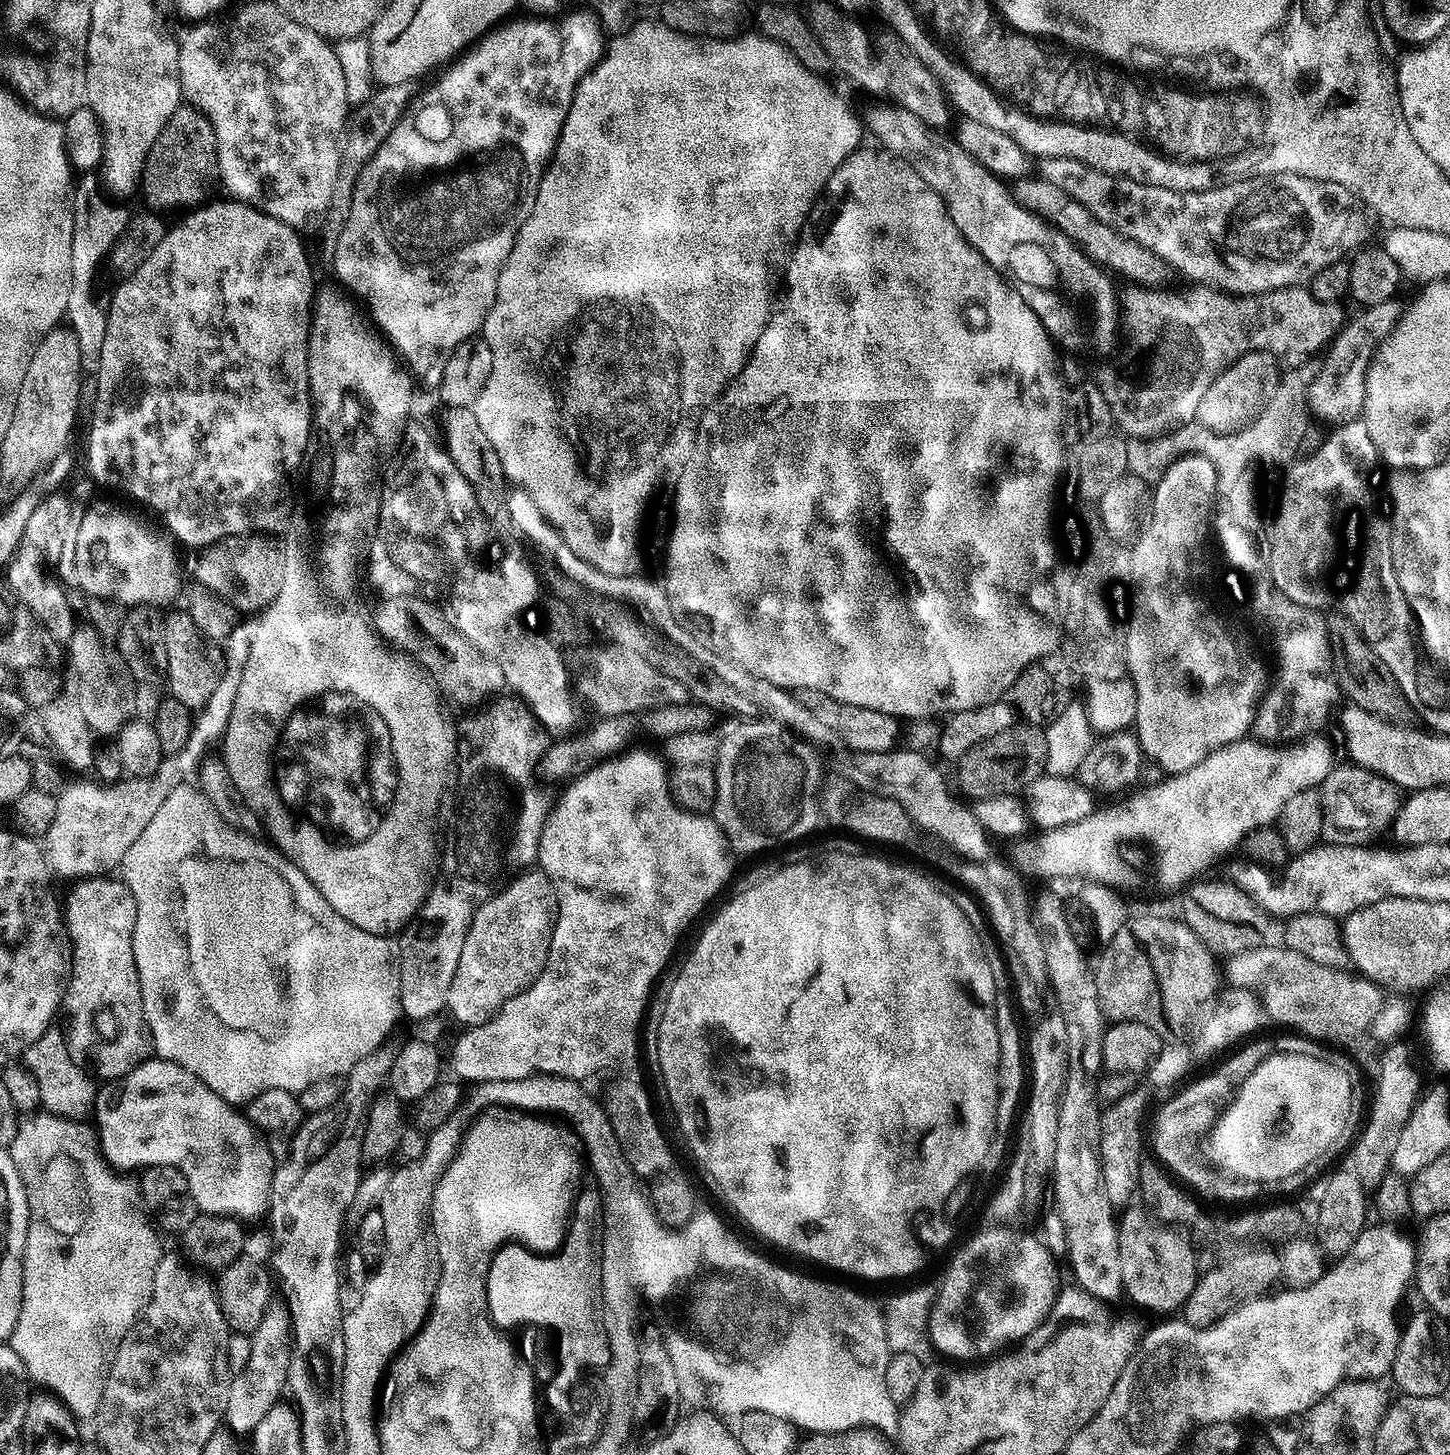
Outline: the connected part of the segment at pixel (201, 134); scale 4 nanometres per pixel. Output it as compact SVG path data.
M179 106L162 127L145 159L142 179L145 202L160 214L175 208L195 209L209 199L208 191L217 176L216 135L210 122L199 108Z

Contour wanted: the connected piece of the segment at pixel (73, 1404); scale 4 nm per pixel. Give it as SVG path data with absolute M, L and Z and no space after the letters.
M43 1110L28 1114L17 1123L16 1133L11 1144L7 1145L8 1153L12 1156L14 1166L22 1178L22 1186L28 1199L28 1233L24 1247L24 1285L22 1286L22 1306L18 1314L18 1322L14 1326L10 1343L14 1354L22 1358L24 1369L29 1377L41 1384L41 1389L57 1396L76 1417L77 1421L95 1421L98 1402L102 1398L104 1379L108 1376L108 1365L111 1364L122 1338L134 1326L148 1300L152 1297L154 1286L154 1270L158 1270L158 1262L162 1255L160 1249L161 1233L154 1227L140 1198L140 1185L137 1177L132 1174L121 1174L105 1159L100 1151L100 1141L93 1125L78 1120L67 1120L52 1112Z

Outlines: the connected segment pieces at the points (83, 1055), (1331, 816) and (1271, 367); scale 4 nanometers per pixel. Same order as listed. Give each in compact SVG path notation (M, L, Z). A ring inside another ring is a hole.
M105 878L100 884L94 883L92 879L82 879L79 881L80 892L67 893L66 903L72 907L72 920L66 925L66 936L76 936L76 941L70 945L70 956L80 956L80 960L70 960L62 1001L63 1015L68 1015L68 1049L74 1062L87 1066L97 1077L100 1075L104 1082L119 1081L149 1059L154 1052L148 1024L144 1021L138 966L134 962L134 898L123 879L111 879ZM76 908L92 908L92 916L84 916L84 920L80 920L80 916L76 916Z
M1347 766L1333 767L1318 791L1322 806L1321 837L1329 844L1371 845L1380 835L1387 833L1396 819L1402 803L1396 785L1382 778L1377 772L1365 768Z
M1247 352L1235 360L1221 376L1214 378L1214 382L1210 382L1206 394L1202 394L1202 402L1198 402L1196 420L1215 432L1241 432L1247 424L1251 424L1274 394L1278 383L1276 368L1278 361L1269 352Z

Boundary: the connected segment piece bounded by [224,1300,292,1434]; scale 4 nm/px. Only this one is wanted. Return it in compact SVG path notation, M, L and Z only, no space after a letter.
M274 1300L270 1302L263 1320L259 1322L251 1335L250 1357L242 1371L230 1379L227 1390L227 1410L225 1423L237 1434L251 1433L279 1401L279 1396L287 1387L289 1358L292 1346L292 1321L287 1303Z

